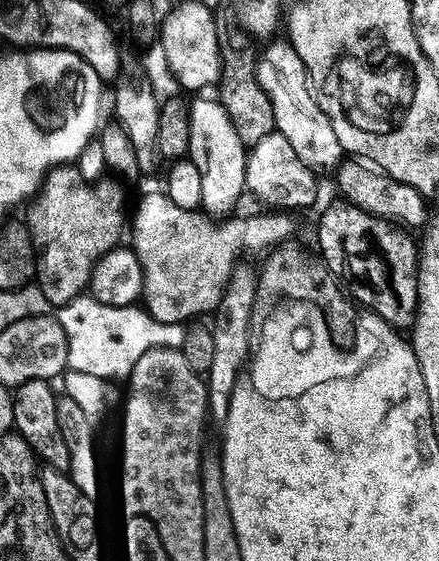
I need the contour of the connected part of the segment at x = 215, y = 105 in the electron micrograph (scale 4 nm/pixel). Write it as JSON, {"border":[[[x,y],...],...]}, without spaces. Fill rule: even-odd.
{"border":[[[199,96],[194,103],[190,103],[190,123],[191,123],[191,142],[194,143],[193,150],[203,154],[203,162],[201,161],[201,206],[208,215],[211,216],[227,216],[231,209],[239,202],[239,197],[245,194],[247,190],[247,156],[248,147],[245,146],[237,134],[233,121],[226,114],[226,108],[222,106],[219,100],[214,97],[203,98],[207,96]]]}

